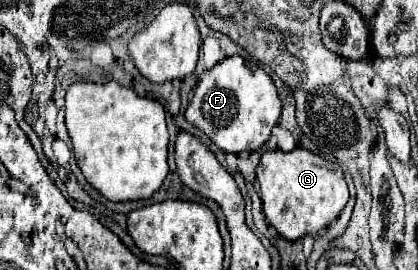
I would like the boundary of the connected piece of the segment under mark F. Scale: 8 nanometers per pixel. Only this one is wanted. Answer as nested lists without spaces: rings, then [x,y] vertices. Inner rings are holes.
[[[229,56],[205,70],[195,86],[195,94],[185,110],[185,118],[201,128],[223,152],[257,150],[279,122],[281,100],[267,72],[259,66],[249,66],[241,56]]]

